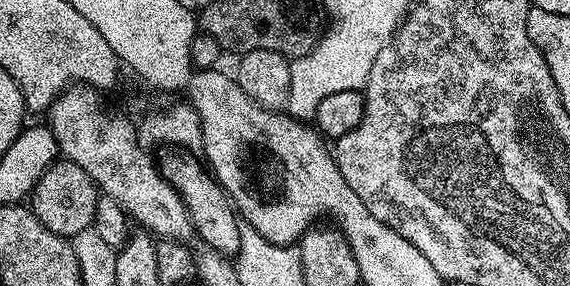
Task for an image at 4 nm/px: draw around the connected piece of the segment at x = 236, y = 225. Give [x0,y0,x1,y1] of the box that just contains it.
[160,150,240,257]

